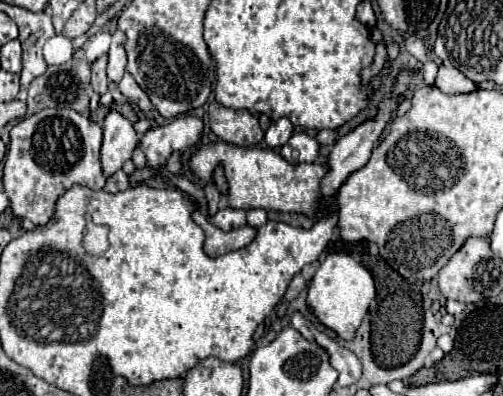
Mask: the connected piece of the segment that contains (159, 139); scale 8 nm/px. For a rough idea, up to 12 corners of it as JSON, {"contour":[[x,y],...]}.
{"contour":[[181,116],[145,132],[139,148],[149,168],[163,166],[173,150],[195,146],[203,122]]}

